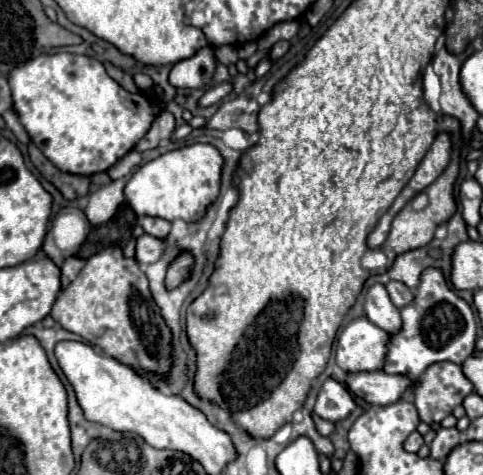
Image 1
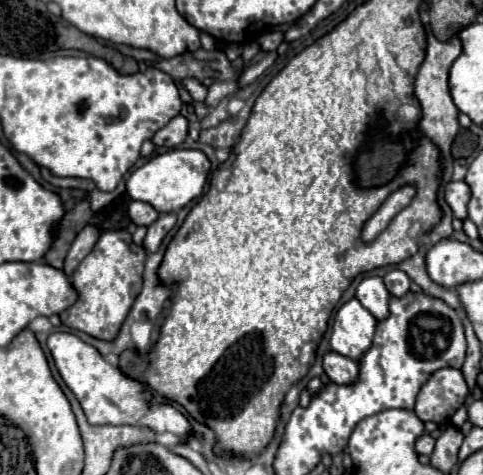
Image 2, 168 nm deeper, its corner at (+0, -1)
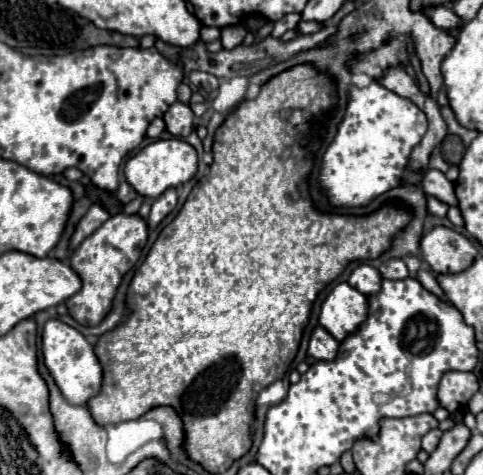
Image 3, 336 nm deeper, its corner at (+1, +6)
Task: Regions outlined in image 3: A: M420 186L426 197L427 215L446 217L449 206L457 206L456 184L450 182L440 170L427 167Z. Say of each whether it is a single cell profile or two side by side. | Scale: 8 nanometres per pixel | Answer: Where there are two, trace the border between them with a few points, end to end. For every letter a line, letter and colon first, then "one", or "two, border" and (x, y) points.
A: two, border (425, 195), (427, 193), (434, 195), (448, 207)

